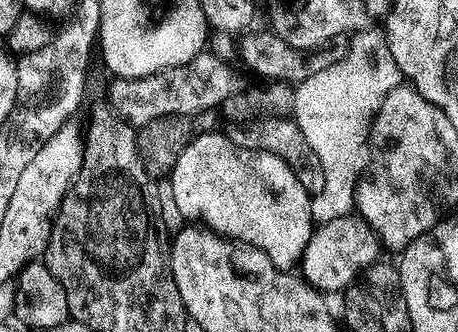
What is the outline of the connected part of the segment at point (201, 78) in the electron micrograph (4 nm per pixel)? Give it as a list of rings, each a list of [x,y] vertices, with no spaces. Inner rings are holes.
[[[200,53],[182,65],[158,71],[156,75],[144,75],[142,79],[119,77],[114,82],[111,87],[114,114],[136,129],[142,129],[154,119],[164,119],[167,115],[195,117],[198,111],[218,108],[237,91],[234,69],[225,60],[206,53]]]

